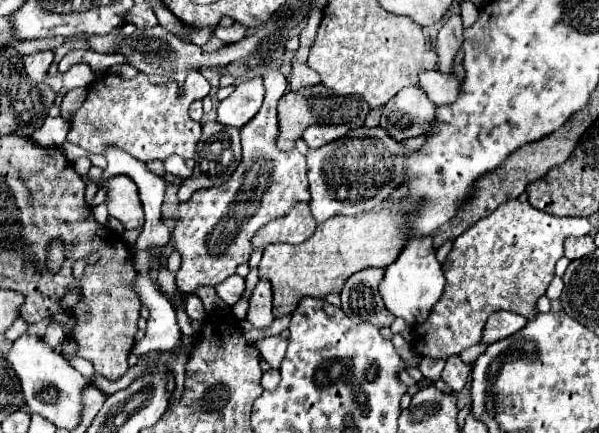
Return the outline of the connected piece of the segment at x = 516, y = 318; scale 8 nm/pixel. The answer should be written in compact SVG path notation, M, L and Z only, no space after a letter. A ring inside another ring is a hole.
M497 312L485 324L483 342L485 344L493 344L497 340L503 340L503 338L515 334L517 330L521 330L527 322L529 320L521 318L519 314L513 314L513 312Z

